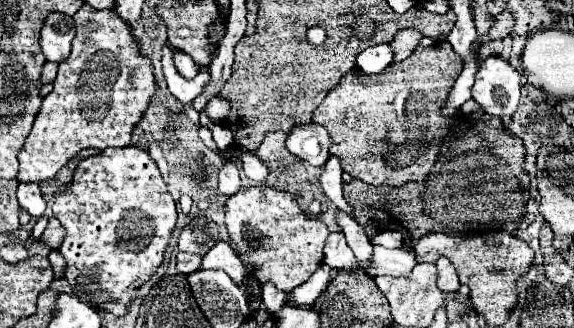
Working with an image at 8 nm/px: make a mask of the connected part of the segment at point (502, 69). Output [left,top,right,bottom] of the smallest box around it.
[474,56,520,116]

